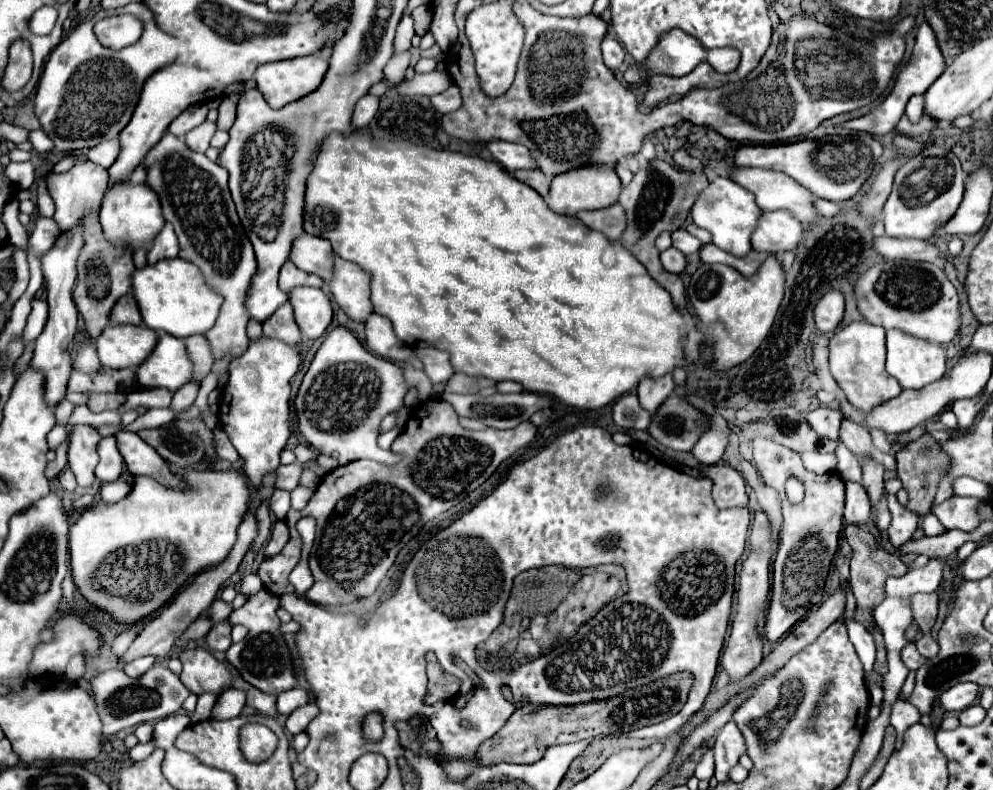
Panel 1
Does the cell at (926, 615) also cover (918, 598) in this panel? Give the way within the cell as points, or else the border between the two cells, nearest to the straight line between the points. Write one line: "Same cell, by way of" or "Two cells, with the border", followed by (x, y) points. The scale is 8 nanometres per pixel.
Same cell, by way of (919, 607)

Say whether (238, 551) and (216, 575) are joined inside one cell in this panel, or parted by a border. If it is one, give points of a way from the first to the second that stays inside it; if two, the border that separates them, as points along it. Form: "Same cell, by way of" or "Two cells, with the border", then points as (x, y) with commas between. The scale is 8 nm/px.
Same cell, by way of (228, 566)

